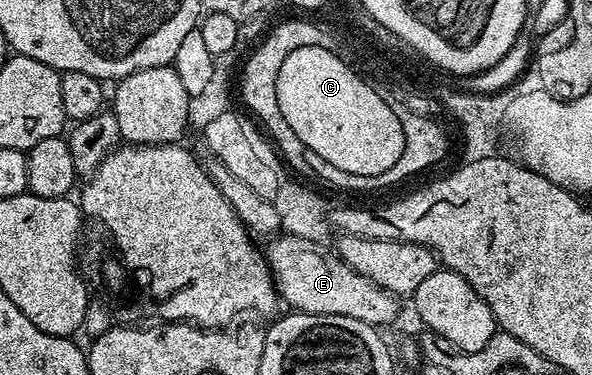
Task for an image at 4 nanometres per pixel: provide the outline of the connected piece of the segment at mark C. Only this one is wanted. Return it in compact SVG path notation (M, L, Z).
M329 49L307 51L303 55L292 58L290 63L283 63L280 67L284 74L289 73L277 84L277 102L287 107L289 117L295 131L301 133L305 141L319 150L319 155L327 155L331 163L339 163L339 167L347 167L347 171L383 171L383 167L391 167L395 163L395 155L399 155L399 147L403 147L403 135L399 135L399 123L395 123L395 115L339 63L340 58L330 59Z

